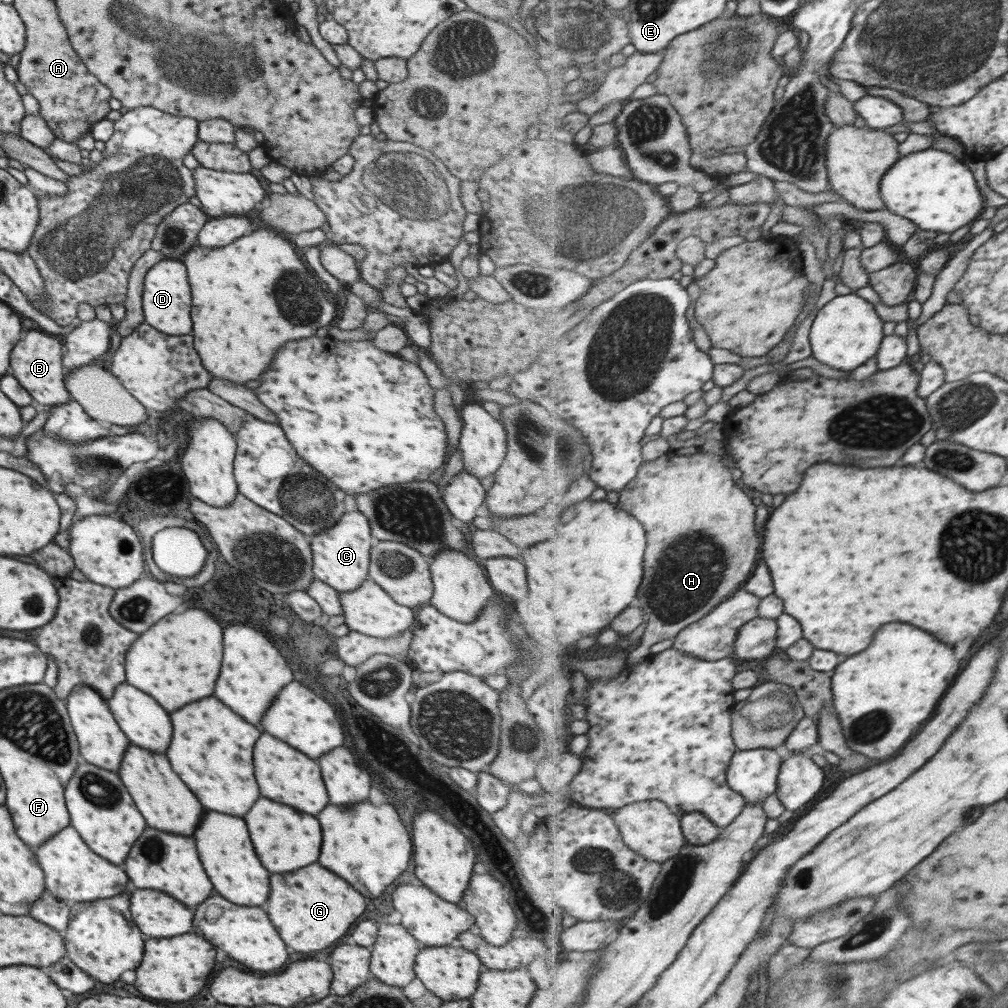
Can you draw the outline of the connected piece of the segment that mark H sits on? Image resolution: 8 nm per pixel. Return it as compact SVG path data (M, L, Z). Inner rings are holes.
M698 450L696 453L688 455L674 455L674 452L666 452L663 456L654 459L652 461L645 461L645 464L639 468L639 476L628 484L625 490L620 492L620 499L618 507L630 512L633 516L637 517L645 527L645 530L649 532L649 552L645 554L645 584L641 584L641 608L645 610L647 618L647 627L644 634L641 637L641 643L638 647L632 649L633 652L629 654L627 651L627 657L629 660L626 664L629 666L637 666L639 662L643 662L645 658L649 657L649 648L661 640L675 639L684 628L687 628L690 624L696 623L701 618L709 615L709 612L719 606L722 602L725 602L735 591L742 588L743 584L747 582L751 576L751 572L755 570L757 566L757 558L759 558L759 548L761 548L761 540L755 532L755 512L757 512L757 506L755 502L745 494L745 490L737 488L737 482L733 478L733 472L731 468L727 468L721 460L719 454L706 453L702 450Z

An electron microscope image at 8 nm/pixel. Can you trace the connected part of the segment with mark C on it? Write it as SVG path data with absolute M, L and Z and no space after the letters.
M357 509L345 511L329 528L313 535L308 542L314 578L324 582L337 593L357 588L368 578L369 551L373 542L365 516Z

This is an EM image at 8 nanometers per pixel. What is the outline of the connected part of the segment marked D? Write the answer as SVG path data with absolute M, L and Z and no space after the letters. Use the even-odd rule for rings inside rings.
M161 259L147 269L142 282L142 313L144 323L167 336L190 335L190 288L184 264L178 259Z

